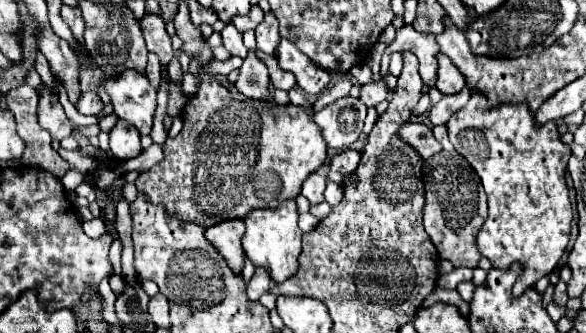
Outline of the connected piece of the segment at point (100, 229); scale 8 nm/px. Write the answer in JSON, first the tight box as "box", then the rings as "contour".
{"box":[82,218,106,239],"contour":[[[100,218],[85,221],[82,226],[85,226],[83,227],[84,232],[92,239],[97,239],[106,232],[104,222]]]}

